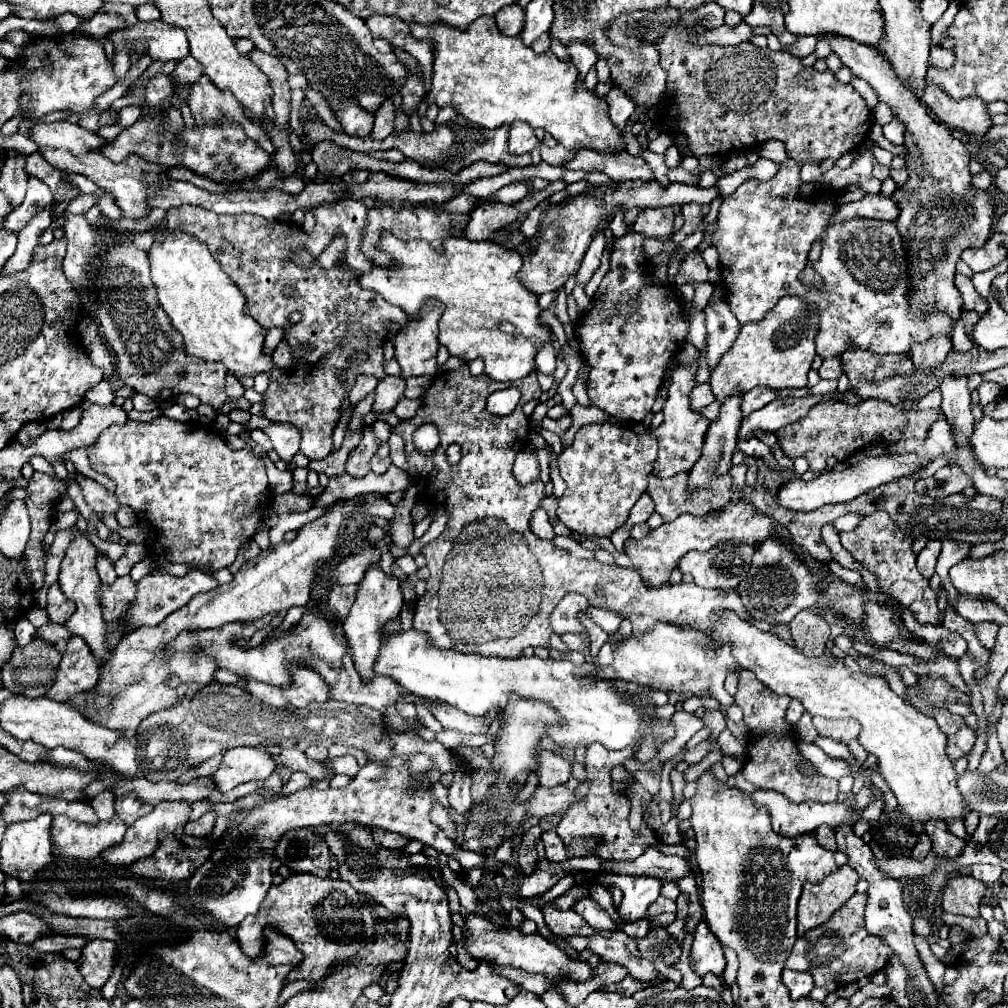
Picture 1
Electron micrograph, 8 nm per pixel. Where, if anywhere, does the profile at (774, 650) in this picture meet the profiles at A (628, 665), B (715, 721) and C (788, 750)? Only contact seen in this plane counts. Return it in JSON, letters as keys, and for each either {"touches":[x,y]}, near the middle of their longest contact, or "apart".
{"A":{"touches":[731,650]},"B":"apart","C":{"touches":[766,685]}}

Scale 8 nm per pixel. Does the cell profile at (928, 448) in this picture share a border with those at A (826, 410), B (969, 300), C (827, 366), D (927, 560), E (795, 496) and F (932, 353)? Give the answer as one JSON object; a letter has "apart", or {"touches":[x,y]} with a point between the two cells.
{"A":{"touches":[915,436]},"B":"apart","C":"apart","D":"apart","E":{"touches":[907,453]},"F":"apart"}

